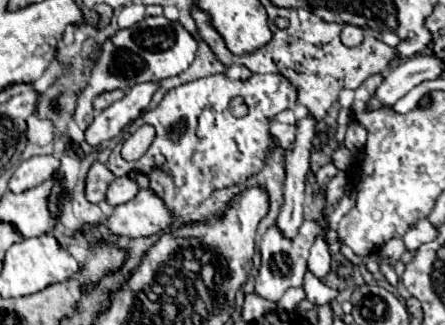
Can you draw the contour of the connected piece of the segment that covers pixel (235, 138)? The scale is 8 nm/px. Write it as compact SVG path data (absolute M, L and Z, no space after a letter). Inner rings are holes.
M221 73L193 83L185 83L169 91L153 111L145 111L137 121L129 125L127 135L131 135L143 123L149 123L157 129L157 135L147 153L139 161L127 163L121 157L121 145L117 145L107 161L107 167L115 177L123 177L131 169L145 173L151 179L153 191L157 191L157 195L165 199L173 215L177 213L181 215L185 209L189 211L201 205L213 191L245 183L251 175L259 173L265 167L271 149L275 149L275 137L269 131L269 123L277 113L291 109L293 105L295 105L295 89L289 83L289 79L283 77L281 73L251 75L247 81L243 79L231 81L225 73ZM219 95L227 95L227 101L221 101ZM233 95L243 95L247 99L249 105L247 117L235 119L229 113L229 99ZM207 105L223 105L225 139L219 151L213 145L209 145L209 149L203 147L201 139L197 137L197 121Z

